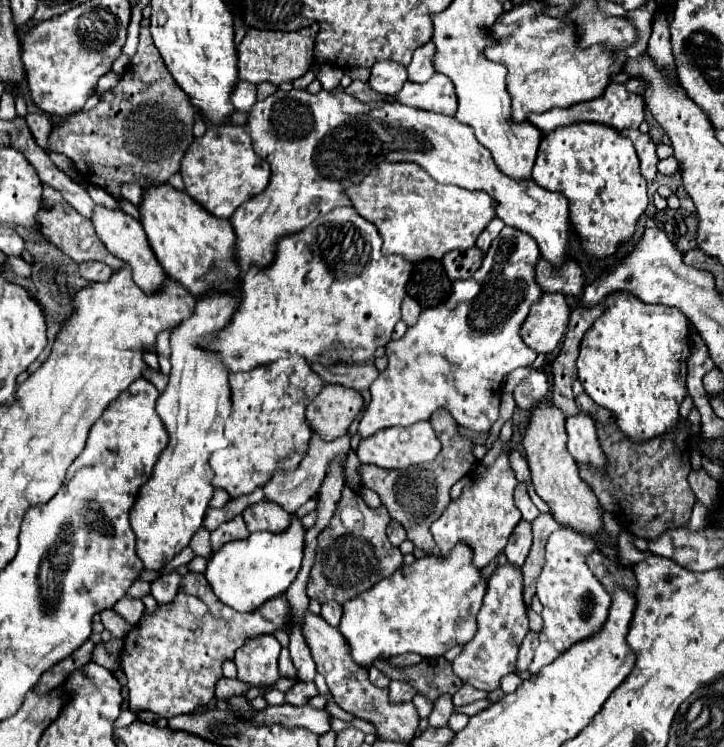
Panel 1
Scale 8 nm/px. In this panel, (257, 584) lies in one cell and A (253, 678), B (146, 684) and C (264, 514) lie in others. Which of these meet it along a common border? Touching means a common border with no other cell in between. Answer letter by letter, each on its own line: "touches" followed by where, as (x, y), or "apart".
A: apart
B: touches (229, 605)
C: touches (274, 532)

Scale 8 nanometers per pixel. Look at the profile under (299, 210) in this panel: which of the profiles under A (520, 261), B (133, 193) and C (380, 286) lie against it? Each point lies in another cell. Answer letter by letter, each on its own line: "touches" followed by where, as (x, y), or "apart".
A: touches (527, 234)
B: apart
C: touches (287, 236)

